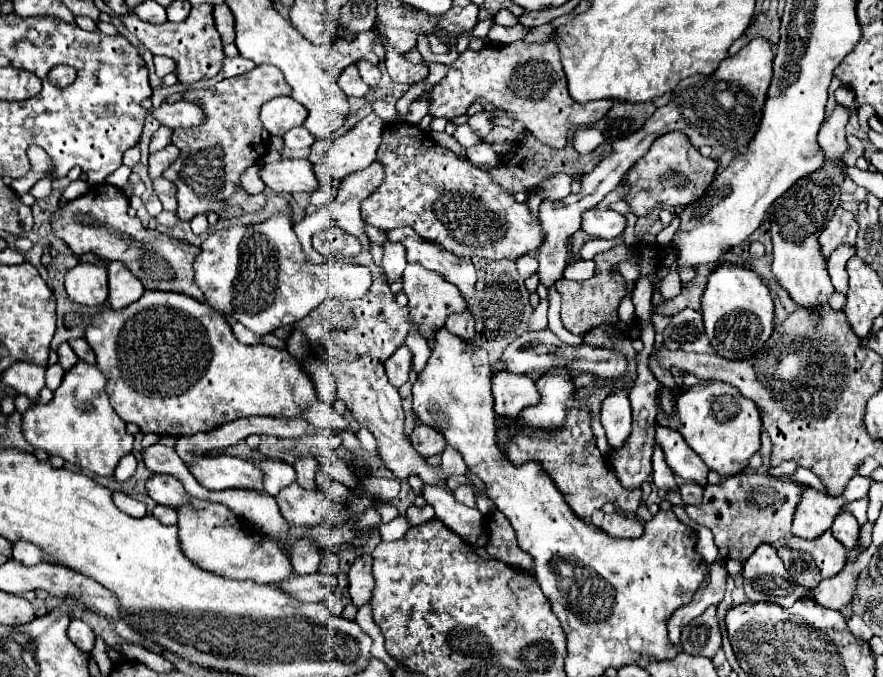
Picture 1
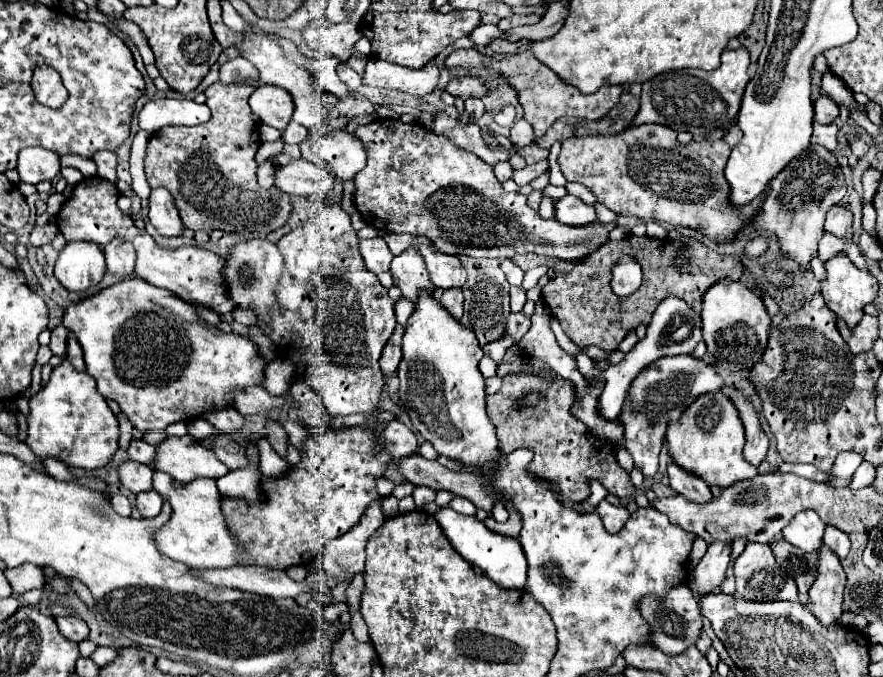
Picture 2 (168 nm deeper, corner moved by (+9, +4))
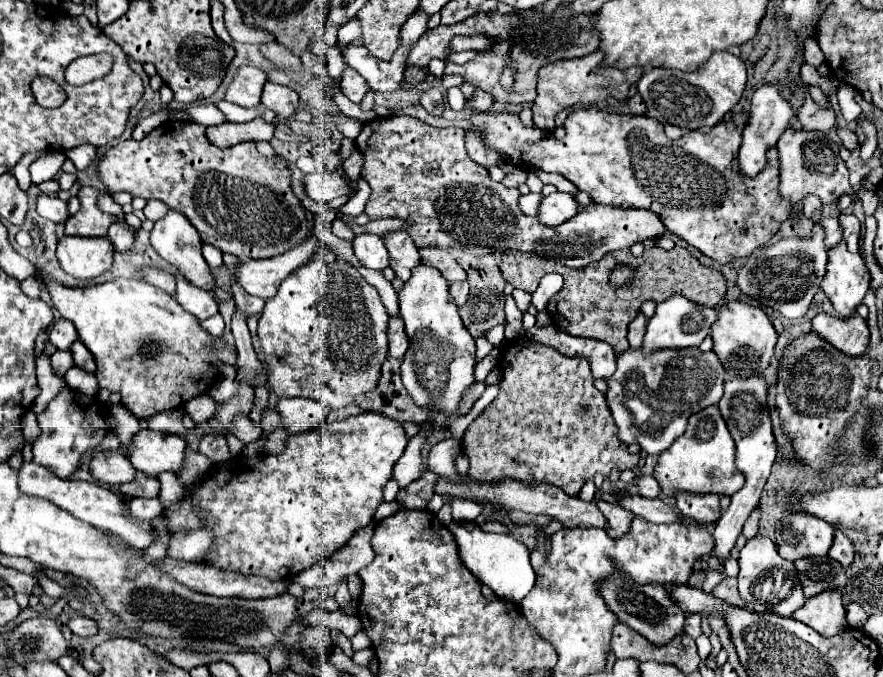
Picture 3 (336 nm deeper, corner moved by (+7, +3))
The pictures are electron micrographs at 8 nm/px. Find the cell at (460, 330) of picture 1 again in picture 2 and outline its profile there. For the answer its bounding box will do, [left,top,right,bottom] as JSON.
[439,289,463,321]

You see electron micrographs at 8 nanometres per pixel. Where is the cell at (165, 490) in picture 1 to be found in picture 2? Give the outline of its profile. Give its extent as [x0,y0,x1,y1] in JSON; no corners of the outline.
[119,461,153,493]

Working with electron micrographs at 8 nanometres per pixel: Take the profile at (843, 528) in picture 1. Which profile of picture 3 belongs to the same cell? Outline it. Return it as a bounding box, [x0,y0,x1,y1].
[829,530,855,568]

